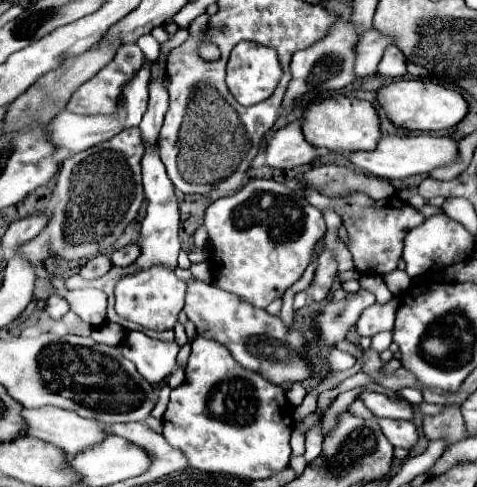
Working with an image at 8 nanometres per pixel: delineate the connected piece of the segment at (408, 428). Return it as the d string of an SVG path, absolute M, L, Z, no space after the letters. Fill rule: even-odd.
M380 418L380 428L384 432L384 436L390 440L392 446L400 446L406 450L412 450L418 442L418 430L412 422L406 420L388 420L388 418Z

